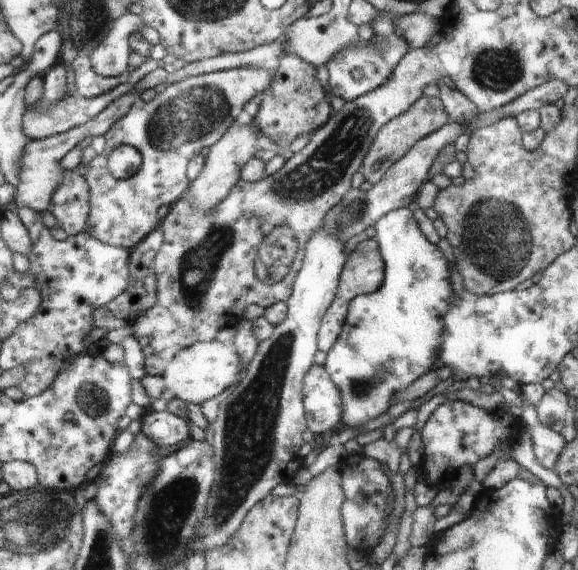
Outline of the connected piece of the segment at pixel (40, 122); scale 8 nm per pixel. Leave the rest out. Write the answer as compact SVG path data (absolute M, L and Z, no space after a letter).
M126 82L122 83L122 86L112 89L108 94L101 94L100 97L96 98L84 98L71 94L68 98L62 98L50 110L46 110L42 106L38 106L34 110L26 110L24 116L22 116L22 130L24 130L24 134L26 134L30 141L45 139L55 134L68 132L71 128L88 124L88 121L94 120L104 108L108 108L112 102L116 102L118 98L122 98L122 96L126 96L130 92L136 92L136 84Z

